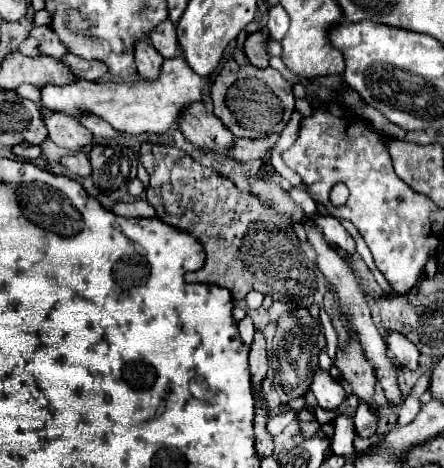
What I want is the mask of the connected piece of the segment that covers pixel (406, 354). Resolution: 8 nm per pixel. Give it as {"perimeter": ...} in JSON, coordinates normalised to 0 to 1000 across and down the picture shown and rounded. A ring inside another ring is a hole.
{"perimeter":[[[874,709],[869,735],[874,735],[874,748],[887,756],[887,765],[905,782],[914,782],[923,791],[937,791],[946,752],[941,752],[941,744],[910,714],[901,714],[901,709]]]}

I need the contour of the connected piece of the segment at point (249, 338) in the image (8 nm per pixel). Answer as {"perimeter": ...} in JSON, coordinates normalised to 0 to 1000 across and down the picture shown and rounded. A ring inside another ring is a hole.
{"perimeter":[[[552,677],[536,690],[536,709],[545,731],[556,739],[565,739],[574,714],[574,699],[565,679]]]}

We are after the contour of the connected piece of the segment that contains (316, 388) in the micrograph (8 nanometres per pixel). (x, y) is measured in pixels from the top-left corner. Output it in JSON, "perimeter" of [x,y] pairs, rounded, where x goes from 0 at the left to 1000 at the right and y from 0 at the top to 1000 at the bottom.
{"perimeter":[[[716,786],[716,791],[707,795],[698,833],[707,838],[716,863],[721,863],[730,876],[748,876],[748,872],[766,868],[766,859],[779,850],[770,825],[766,825],[734,791],[725,791],[725,786]]]}

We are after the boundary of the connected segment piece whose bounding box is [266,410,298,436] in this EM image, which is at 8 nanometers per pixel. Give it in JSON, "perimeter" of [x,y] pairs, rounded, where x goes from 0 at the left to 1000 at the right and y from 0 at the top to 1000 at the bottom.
{"perimeter":[[[653,876],[653,880],[635,880],[635,885],[626,885],[626,889],[604,893],[604,902],[599,902],[604,927],[608,927],[608,932],[626,932],[658,897],[667,897],[667,885],[671,885],[671,876]]]}

